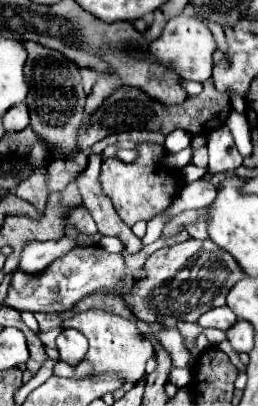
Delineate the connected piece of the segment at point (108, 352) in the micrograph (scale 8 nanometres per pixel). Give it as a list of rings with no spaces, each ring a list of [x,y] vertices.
[[[91,309],[91,311],[77,313],[75,317],[67,319],[63,327],[73,327],[89,339],[89,349],[83,359],[83,361],[91,363],[91,367],[93,367],[93,373],[89,377],[103,375],[105,371],[113,371],[117,375],[125,375],[127,385],[133,385],[143,377],[145,363],[153,355],[153,345],[137,331],[133,321],[127,321],[127,319],[107,313],[107,311]]]

